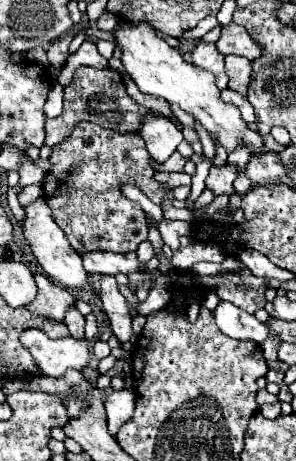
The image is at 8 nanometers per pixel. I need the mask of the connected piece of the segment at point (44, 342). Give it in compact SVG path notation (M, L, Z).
M24 330L20 334L20 342L30 350L38 374L60 376L68 368L82 370L90 360L88 342L76 342L72 336L52 340L42 330Z

